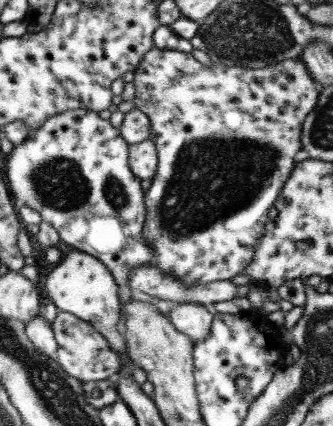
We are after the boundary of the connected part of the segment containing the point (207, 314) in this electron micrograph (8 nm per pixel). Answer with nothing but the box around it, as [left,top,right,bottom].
[168,303,214,343]

